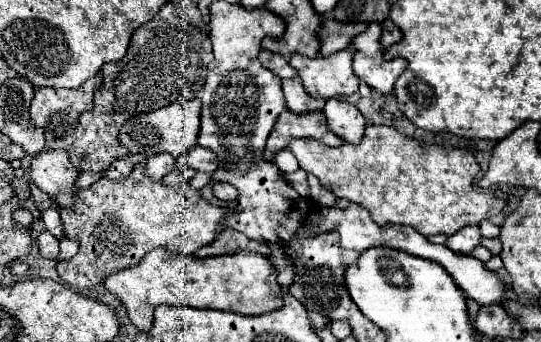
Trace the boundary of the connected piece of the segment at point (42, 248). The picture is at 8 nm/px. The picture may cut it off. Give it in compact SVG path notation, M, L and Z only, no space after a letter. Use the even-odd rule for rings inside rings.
M41 232L39 238L37 238L37 244L39 244L39 252L41 252L43 258L55 260L59 256L59 240L53 234Z

